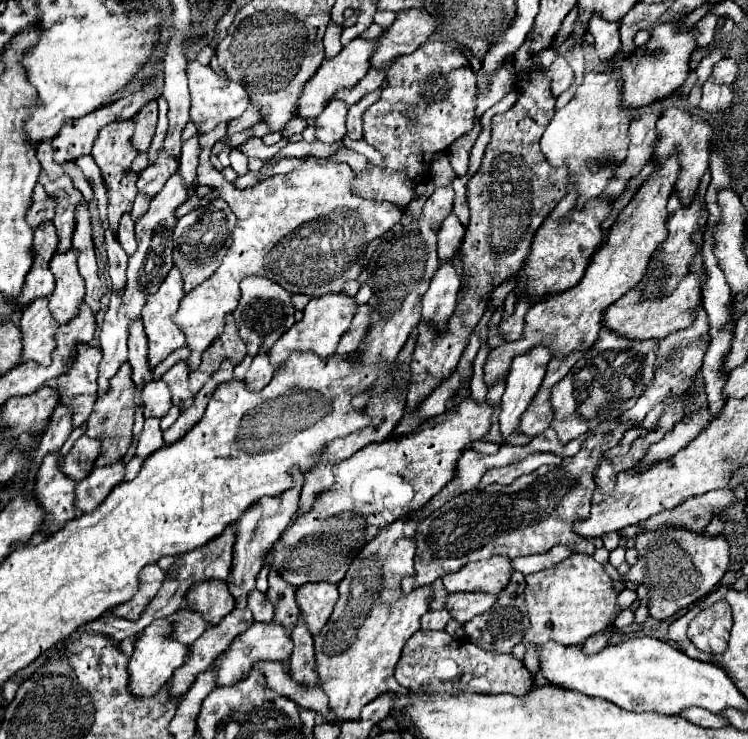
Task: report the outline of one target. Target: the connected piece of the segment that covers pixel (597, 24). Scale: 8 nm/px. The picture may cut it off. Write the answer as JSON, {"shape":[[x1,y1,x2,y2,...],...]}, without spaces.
{"shape":[[595,13,595,15,591,15,587,29,595,37,595,49,599,53,599,59,603,63,611,63,609,67,617,67,617,65,613,65,611,59,619,53,619,47,621,47,619,23,607,21,599,13]]}

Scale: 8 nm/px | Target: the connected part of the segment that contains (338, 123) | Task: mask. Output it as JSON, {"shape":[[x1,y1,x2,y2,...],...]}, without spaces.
{"shape":[[341,99,331,101,315,121,317,139,323,143,341,141,345,135,345,117,347,117,347,105]]}

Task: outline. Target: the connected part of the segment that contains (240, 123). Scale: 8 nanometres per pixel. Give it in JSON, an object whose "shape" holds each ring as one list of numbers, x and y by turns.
{"shape":[[249,105,241,117,235,117,235,121,233,121,233,119,229,121,229,125,227,125,227,135,235,135,235,133,239,133,239,131,243,131,243,129,249,129,249,127,253,127,255,123,259,123,261,119,263,119,263,115,259,113,259,109,257,109,255,105]]}

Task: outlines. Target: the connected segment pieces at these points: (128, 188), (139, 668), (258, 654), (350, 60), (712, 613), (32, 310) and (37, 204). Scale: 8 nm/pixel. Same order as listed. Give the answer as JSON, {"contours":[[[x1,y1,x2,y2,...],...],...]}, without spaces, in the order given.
{"contours":[[[127,119,127,121,115,121,115,123,109,123,107,127,99,129,99,135,93,143,93,159,95,163,99,165,101,169,101,175,105,179,105,185,107,185,107,191,109,191,109,223,111,223,111,229,115,231,117,225,119,225,119,219,123,213,129,213,131,207,133,207,133,201,135,201,135,195,137,195,137,173,131,171,131,163,137,155,135,147,131,147,131,135,135,131,135,121,133,119]],[[155,619,151,625,147,625,141,633,141,637,135,641,135,651,129,661,129,689,133,695,155,695,175,673,185,663,185,657,189,653,189,647,179,643,177,639,171,637,173,625,169,619]],[[253,623,251,629,247,629,243,635,235,637,231,647,219,655,217,659,217,685,235,685,239,679,243,679,249,671,253,661,265,659,265,661,287,661,291,657,293,643,291,635,281,623]],[[357,37,357,39,349,41,341,49,341,53,337,57,333,57,331,61,325,59,321,63,319,71,305,83,303,93,299,97,299,103,297,103,297,115,301,115,301,117,317,117,323,111,323,103,331,101,337,89,351,89,351,87,355,87,367,75,367,71,369,71,369,67,371,67,369,59,371,59,375,47,377,47,377,39]],[[725,601,715,603,713,607,703,609,689,623,689,639,695,643,699,651,705,653,723,653,729,641,731,629,731,609]],[[49,297,35,299,21,315,19,327,23,331,23,355,21,361,51,363,51,353,55,349,57,323,49,311]],[[37,183,37,185,35,185,35,191,33,191,33,205,31,205,31,209,27,211,27,221,29,221,29,225,35,229,39,223,51,221,53,215,55,215,55,199,51,199,51,197,45,193,43,185]]]}

